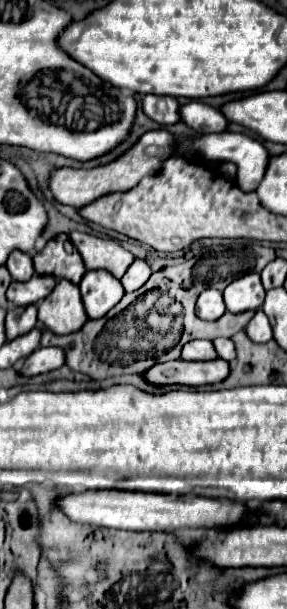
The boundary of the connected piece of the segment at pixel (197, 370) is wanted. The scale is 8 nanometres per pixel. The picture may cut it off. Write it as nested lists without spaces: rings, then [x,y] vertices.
[[[215,358],[205,362],[185,362],[173,360],[165,364],[155,364],[145,372],[145,378],[153,384],[183,384],[183,386],[205,386],[221,382],[229,376],[229,362]]]

